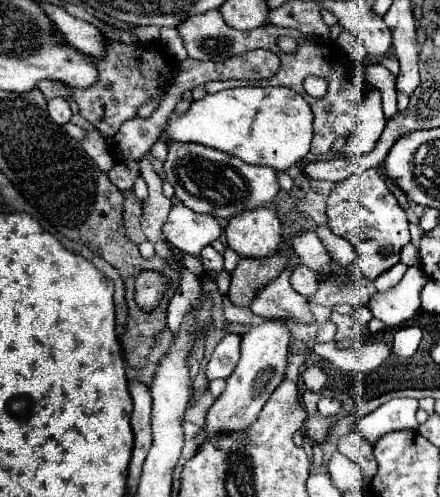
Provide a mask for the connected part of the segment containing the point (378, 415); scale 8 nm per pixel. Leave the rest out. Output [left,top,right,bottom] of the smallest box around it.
[356,398,418,444]

